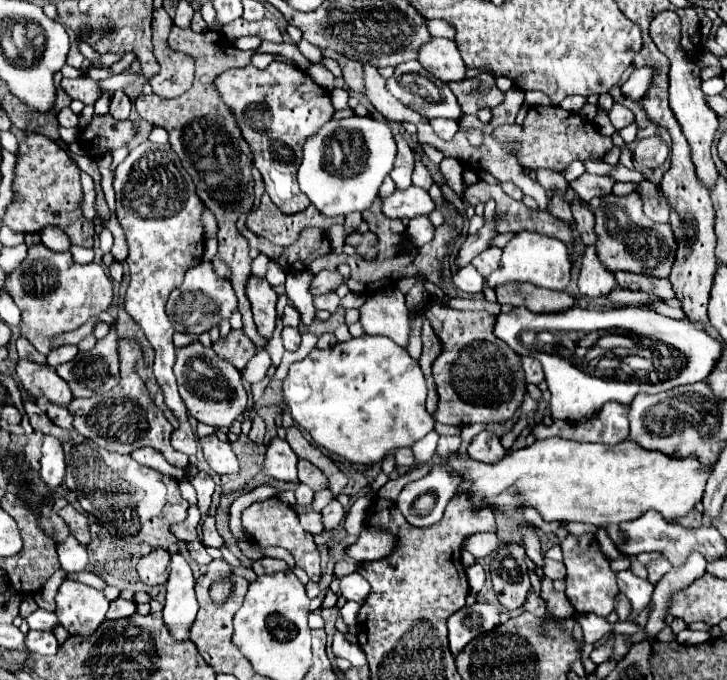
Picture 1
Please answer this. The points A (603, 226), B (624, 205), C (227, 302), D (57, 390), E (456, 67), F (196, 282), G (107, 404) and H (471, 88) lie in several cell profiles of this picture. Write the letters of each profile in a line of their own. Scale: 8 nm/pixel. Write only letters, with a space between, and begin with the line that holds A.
A B
C F
D
E
G
H

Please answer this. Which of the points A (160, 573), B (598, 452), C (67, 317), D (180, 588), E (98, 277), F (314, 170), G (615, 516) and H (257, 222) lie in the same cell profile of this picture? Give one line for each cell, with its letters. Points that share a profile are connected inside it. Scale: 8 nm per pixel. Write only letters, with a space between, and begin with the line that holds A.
A
B G
C E
D
F
H

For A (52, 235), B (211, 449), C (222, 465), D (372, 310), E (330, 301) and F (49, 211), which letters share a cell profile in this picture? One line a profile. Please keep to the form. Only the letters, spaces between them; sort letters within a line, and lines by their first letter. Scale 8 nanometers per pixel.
A
B C
D
E
F

